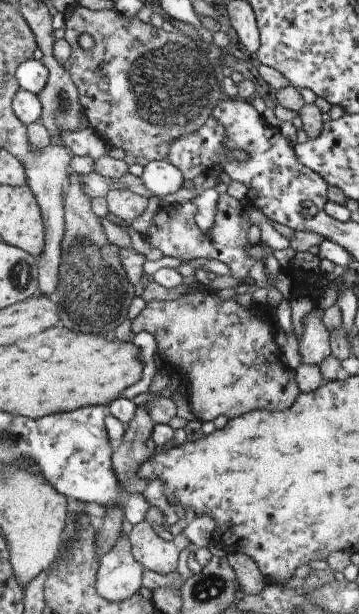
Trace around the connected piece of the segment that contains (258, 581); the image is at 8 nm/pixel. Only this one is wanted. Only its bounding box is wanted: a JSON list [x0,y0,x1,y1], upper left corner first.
[226,552,267,594]

